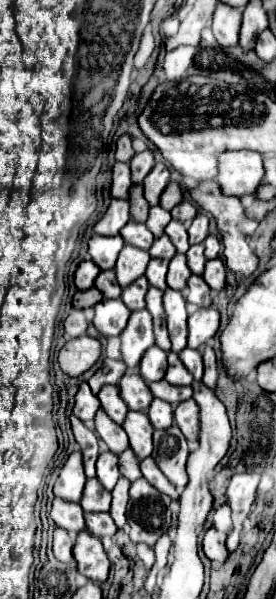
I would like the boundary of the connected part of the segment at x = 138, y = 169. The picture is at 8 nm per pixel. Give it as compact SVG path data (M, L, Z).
M146 149L146 151L138 153L138 155L134 155L132 161L130 161L132 183L142 183L152 167L154 167L154 155L152 155L152 151Z

